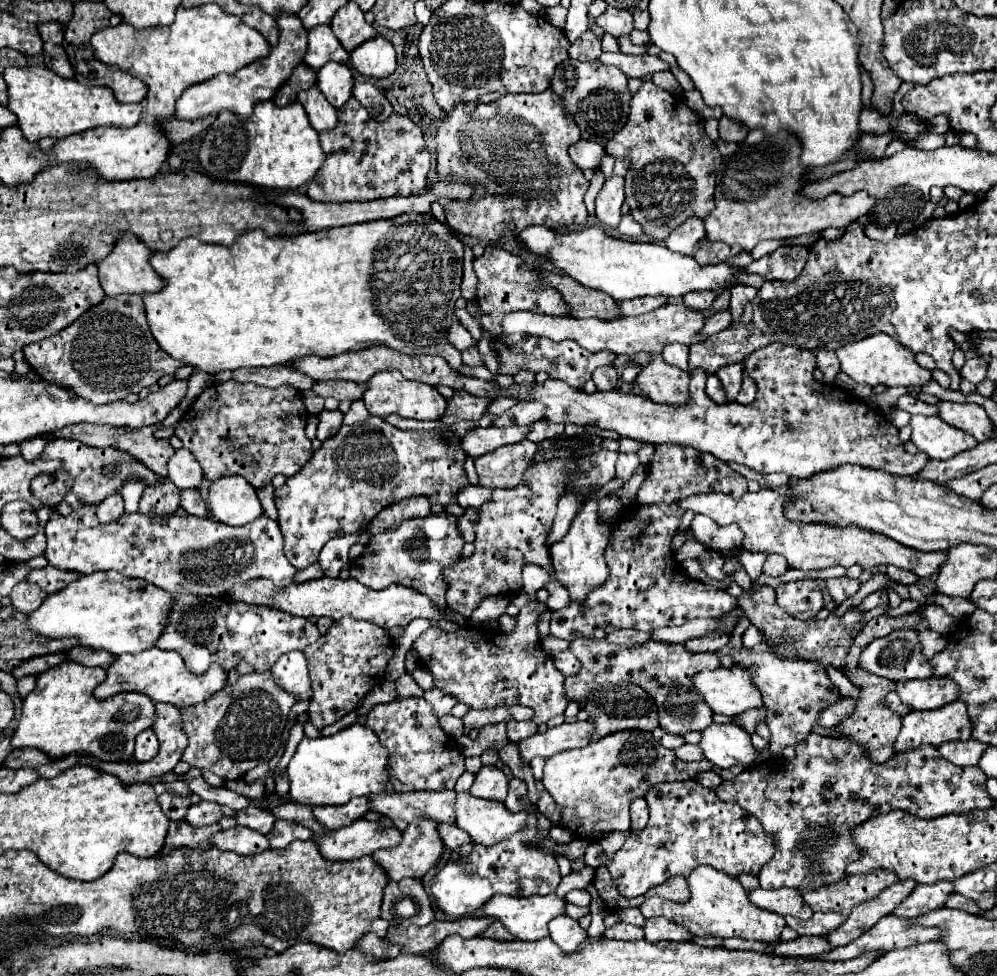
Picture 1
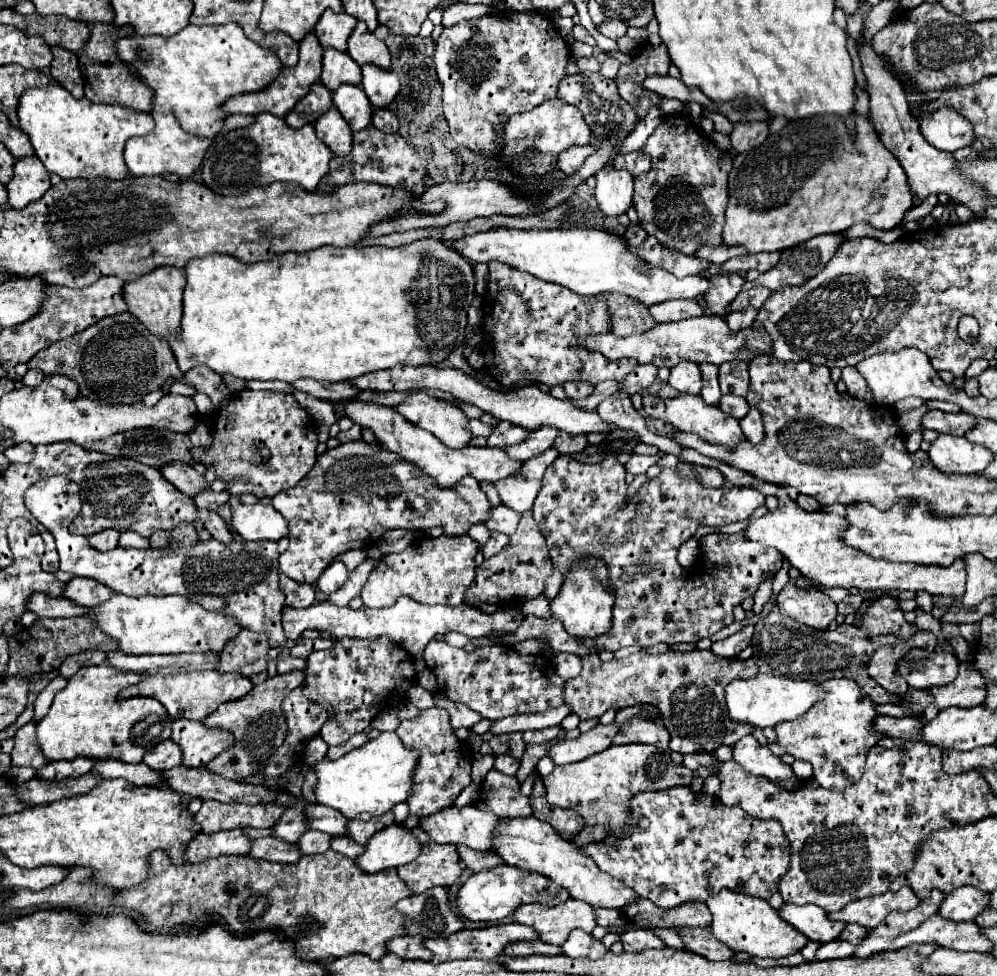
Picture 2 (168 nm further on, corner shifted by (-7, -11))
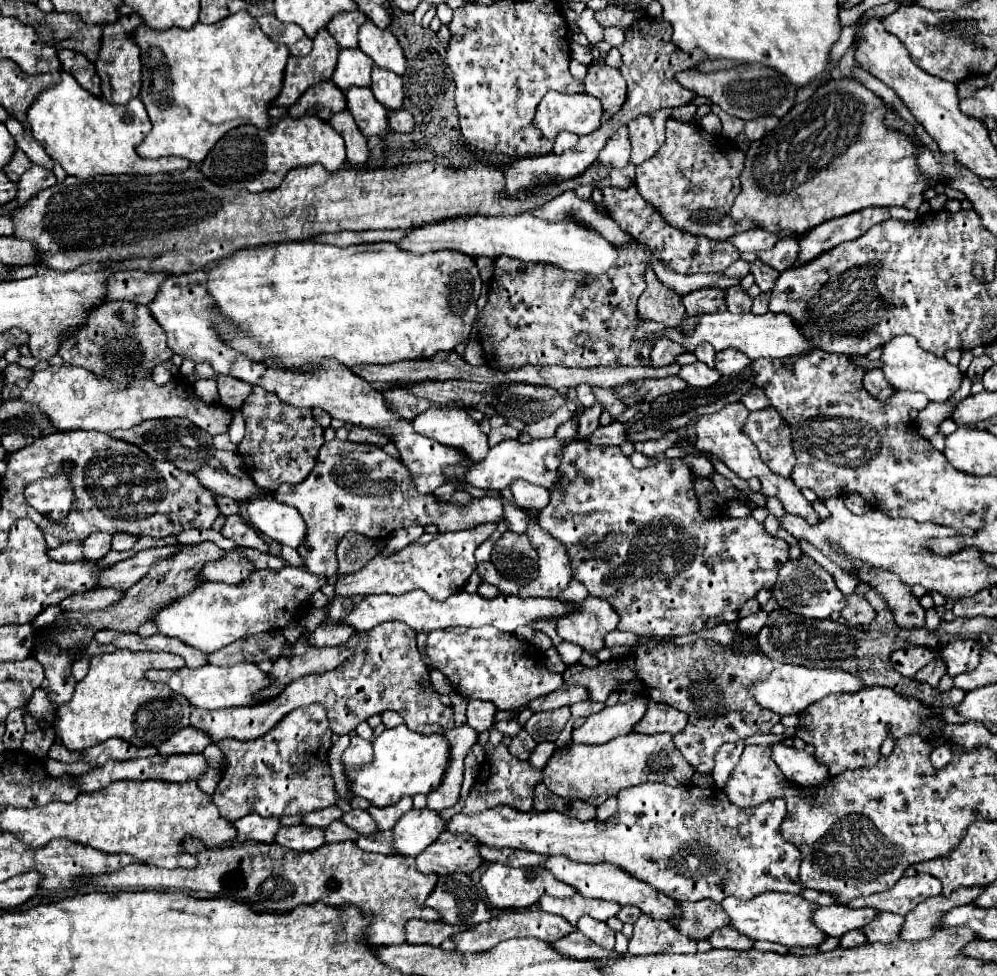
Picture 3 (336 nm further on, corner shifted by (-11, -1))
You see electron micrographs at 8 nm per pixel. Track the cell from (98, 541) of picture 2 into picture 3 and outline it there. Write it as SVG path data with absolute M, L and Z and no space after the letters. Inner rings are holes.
M93 533L83 541L83 553L87 561L99 561L111 551L111 535L109 533Z

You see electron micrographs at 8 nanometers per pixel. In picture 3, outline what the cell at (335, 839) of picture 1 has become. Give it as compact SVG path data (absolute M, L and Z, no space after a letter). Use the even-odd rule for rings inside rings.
M411 809L395 825L395 851L399 855L417 857L429 847L443 831L447 831L447 819L441 819L431 809Z

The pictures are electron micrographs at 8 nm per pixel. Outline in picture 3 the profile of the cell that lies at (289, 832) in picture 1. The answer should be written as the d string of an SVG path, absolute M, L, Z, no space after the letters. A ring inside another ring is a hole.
M333 821L327 829L325 829L325 839L327 841L355 841L359 837L359 833L355 829L349 829L343 821Z

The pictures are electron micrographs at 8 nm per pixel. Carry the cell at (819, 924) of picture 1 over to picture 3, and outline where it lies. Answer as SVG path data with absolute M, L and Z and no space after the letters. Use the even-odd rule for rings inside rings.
M881 913L873 923L869 923L863 931L869 939L869 943L881 941L881 943L891 943L897 937L897 933L901 933L901 921L905 921L905 917L895 915L895 913Z

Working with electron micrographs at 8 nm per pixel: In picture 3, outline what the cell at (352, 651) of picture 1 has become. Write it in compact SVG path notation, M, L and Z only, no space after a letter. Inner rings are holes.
M381 623L369 633L357 631L345 643L345 647L353 651L353 657L349 657L337 669L321 675L301 677L287 685L279 697L259 705L229 707L215 711L193 709L191 725L209 733L213 743L221 739L247 741L271 731L293 709L319 703L325 707L331 731L335 735L351 733L359 723L367 721L371 715L381 715L383 711L403 713L405 725L421 735L433 735L455 727L453 709L439 701L439 693L435 693L429 683L429 669L419 655L415 631L409 629L409 625Z

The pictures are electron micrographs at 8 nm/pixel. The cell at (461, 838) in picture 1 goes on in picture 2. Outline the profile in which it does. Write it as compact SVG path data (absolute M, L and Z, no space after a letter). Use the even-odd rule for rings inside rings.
M457 847L457 851L459 851L461 861L463 861L469 869L473 869L475 873L503 863L503 861L497 859L497 855L491 853L491 851L473 851L473 849L469 849L469 847Z

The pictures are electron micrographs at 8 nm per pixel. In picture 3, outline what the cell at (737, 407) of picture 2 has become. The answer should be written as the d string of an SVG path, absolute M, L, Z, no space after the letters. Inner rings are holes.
M751 389L747 395L743 395L741 403L749 409L749 411L759 411L759 409L767 409L771 407L771 401L765 397L765 393L761 389Z

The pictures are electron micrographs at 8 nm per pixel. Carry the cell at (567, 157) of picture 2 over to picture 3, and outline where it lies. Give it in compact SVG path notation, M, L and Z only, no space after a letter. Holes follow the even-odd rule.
M561 131L559 135L557 135L557 139L555 139L555 147L553 147L553 153L557 153L557 155L561 155L561 153L565 153L565 151L569 151L569 149L575 149L575 145L577 145L577 135L575 133L569 133L569 131Z

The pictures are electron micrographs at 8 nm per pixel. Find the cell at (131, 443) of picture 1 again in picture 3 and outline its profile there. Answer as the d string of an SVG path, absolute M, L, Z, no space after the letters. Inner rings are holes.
M203 467L197 473L193 473L207 489L211 489L215 495L225 495L235 501L249 501L253 497L261 495L273 495L261 487L255 485L255 481L249 475L233 477L225 469L213 469L213 467Z

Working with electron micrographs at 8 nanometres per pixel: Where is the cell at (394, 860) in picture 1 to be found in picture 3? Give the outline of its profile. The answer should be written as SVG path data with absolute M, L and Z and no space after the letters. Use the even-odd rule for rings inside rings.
M445 831L433 845L429 845L421 855L417 855L417 869L425 875L449 875L449 873L473 873L483 857L479 855L481 841L475 837L455 835Z

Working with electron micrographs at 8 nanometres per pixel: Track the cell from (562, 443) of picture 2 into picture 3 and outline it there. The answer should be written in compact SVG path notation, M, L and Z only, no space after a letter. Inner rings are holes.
M613 421L613 423L607 425L607 427L599 427L599 429L589 437L589 441L595 443L595 445L621 445L625 439L627 439L627 435L625 435L625 425L619 423L619 421Z

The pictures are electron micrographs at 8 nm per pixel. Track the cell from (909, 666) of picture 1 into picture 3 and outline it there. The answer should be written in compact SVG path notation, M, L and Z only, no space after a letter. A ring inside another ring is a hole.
M955 639L951 643L947 643L945 649L941 649L941 655L947 663L947 673L951 677L971 671L979 665L981 661L981 647L977 645L975 639Z

